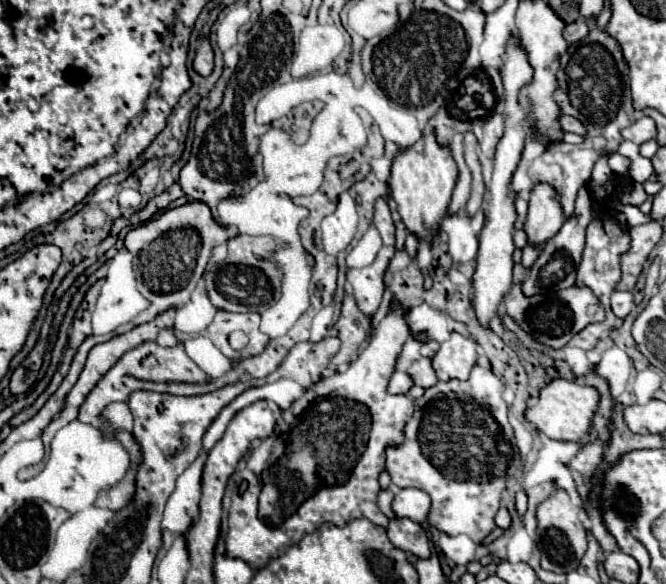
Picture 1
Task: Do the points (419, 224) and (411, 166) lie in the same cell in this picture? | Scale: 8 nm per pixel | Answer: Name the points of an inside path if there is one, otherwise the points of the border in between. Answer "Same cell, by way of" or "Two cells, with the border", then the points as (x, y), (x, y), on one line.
Same cell, by way of (413, 195)

